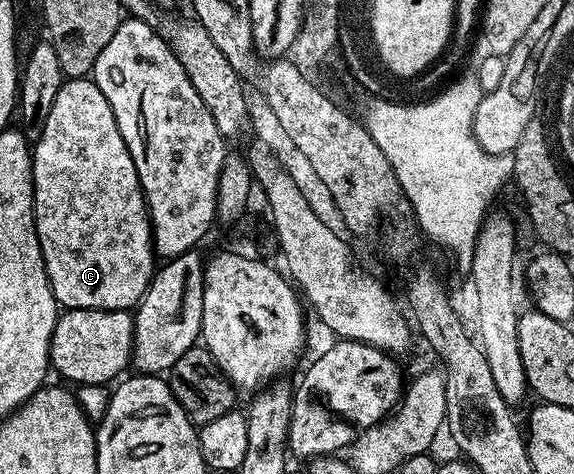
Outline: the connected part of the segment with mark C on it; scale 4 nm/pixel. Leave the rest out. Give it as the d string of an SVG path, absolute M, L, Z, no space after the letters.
M69 79L62 84L59 95L55 95L55 104L51 106L51 115L47 115L47 123L43 127L41 138L32 146L32 150L35 231L39 235L39 247L43 251L51 291L55 295L58 306L65 309L132 310L149 289L149 284L153 282L155 272L155 264L153 265L153 261L155 262L153 227L149 223L149 207L145 204L145 196L141 190L139 175L135 171L135 163L131 159L131 151L127 151L127 143L123 143L123 135L119 135L119 127L115 123L111 103L107 103L103 91L99 91L99 87L93 80Z

